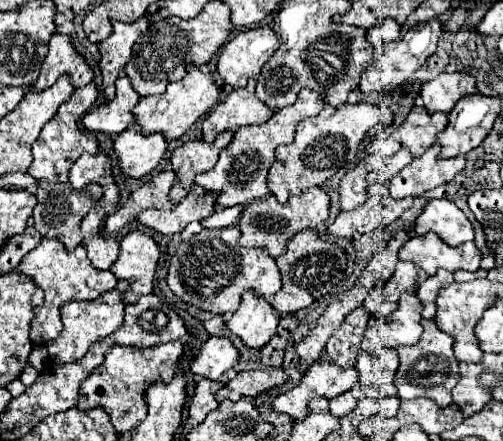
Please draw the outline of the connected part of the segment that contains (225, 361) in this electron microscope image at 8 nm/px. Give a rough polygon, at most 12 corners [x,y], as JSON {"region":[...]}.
{"region":[[211,336],[191,360],[209,380],[235,366],[239,350],[227,336]]}

